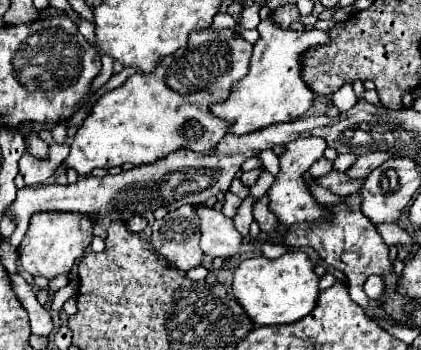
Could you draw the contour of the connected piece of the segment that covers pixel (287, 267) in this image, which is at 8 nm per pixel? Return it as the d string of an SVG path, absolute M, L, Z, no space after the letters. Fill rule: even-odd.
M287 252L285 256L281 256L277 260L257 256L257 258L243 260L237 266L235 276L233 276L233 294L253 324L259 324L259 326L291 324L291 322L297 322L303 316L307 316L309 310L315 306L315 300L319 296L319 276L313 272L313 264L305 252Z

